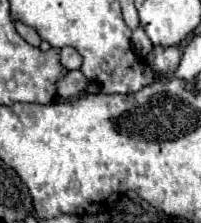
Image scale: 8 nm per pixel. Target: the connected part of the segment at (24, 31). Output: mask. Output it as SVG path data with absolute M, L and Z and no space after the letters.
M16 22L16 30L18 30L18 34L20 34L30 46L38 46L38 34L36 34L32 28L24 26L22 22Z

